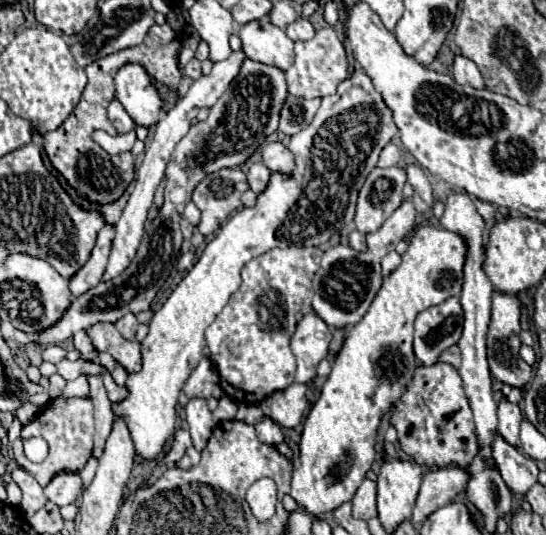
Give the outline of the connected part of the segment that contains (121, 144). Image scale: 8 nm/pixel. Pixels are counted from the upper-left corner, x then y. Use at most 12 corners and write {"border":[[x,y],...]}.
{"border":[[135,131],[115,137],[117,153],[131,151]]}

